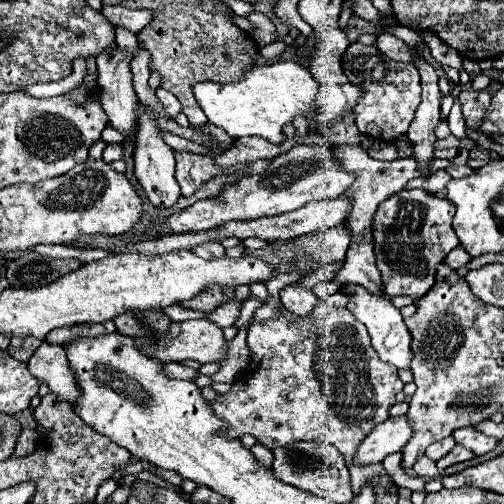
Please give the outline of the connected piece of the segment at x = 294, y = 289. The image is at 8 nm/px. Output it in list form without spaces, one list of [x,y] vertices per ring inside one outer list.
[[[289,285],[289,287],[283,287],[281,293],[281,303],[285,309],[305,317],[313,311],[315,303],[317,303],[317,295],[311,291],[311,289],[305,289],[301,285]]]

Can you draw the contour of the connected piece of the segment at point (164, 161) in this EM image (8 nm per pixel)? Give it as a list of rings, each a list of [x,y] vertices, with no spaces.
[[[137,111],[141,117],[141,125],[137,127],[137,147],[135,147],[135,177],[139,179],[141,187],[145,189],[147,199],[151,201],[153,207],[171,207],[179,201],[181,197],[181,189],[179,183],[175,181],[175,157],[173,157],[173,149],[169,145],[163,143],[163,139],[159,137],[157,125],[153,125],[153,121],[149,121],[149,117],[145,117],[143,111]]]

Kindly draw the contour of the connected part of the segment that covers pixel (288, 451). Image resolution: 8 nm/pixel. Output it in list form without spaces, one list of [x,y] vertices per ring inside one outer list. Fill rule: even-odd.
[[[295,441],[291,445],[277,447],[273,449],[273,475],[283,483],[289,483],[335,503],[349,503],[353,499],[349,469],[343,455],[333,445],[325,445],[319,441]]]

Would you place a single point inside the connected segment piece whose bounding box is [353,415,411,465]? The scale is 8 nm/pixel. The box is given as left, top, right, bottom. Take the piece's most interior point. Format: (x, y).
(390, 436)

